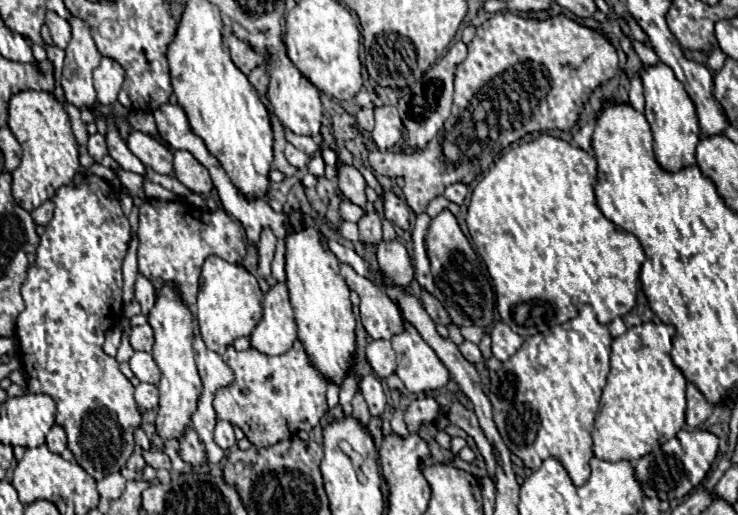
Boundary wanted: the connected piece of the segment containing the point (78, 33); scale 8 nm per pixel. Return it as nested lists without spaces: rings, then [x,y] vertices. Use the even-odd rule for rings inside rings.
[[[70,18],[72,40],[66,48],[62,88],[64,96],[76,108],[92,108],[96,104],[96,90],[92,86],[92,72],[98,68],[102,56],[90,36],[90,28],[80,18]]]

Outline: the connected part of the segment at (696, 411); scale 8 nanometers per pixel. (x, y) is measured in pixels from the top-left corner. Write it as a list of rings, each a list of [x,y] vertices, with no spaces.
[[[688,384],[686,398],[688,398],[688,406],[686,406],[686,426],[688,428],[700,428],[706,422],[706,418],[712,414],[712,406],[694,388],[694,384]]]

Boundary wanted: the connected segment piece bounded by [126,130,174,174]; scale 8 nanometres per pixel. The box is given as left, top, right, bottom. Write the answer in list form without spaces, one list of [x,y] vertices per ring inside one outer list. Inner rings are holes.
[[[132,130],[126,144],[146,166],[152,166],[160,174],[174,174],[172,172],[172,152],[160,140],[152,138],[150,134]]]

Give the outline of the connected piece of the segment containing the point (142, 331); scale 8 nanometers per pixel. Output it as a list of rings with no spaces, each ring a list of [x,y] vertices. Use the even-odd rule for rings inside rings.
[[[146,322],[142,326],[134,326],[130,332],[130,344],[134,350],[144,350],[144,352],[152,352],[152,344],[154,344],[154,330],[152,326]]]

